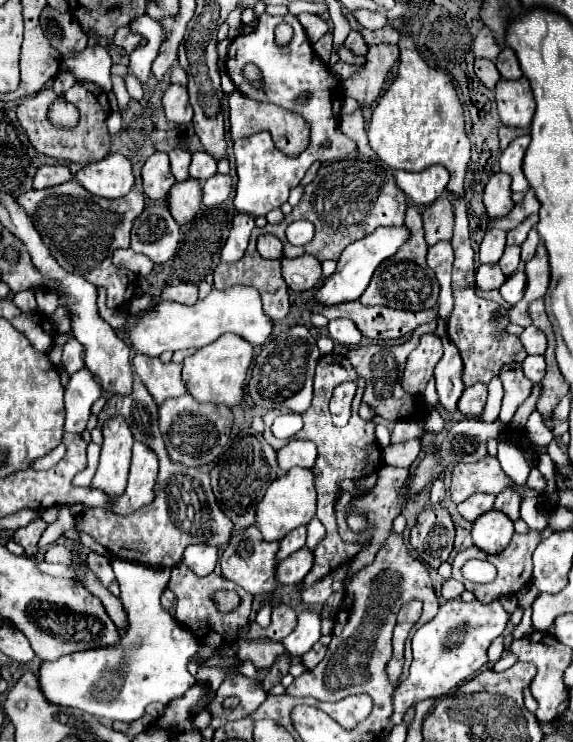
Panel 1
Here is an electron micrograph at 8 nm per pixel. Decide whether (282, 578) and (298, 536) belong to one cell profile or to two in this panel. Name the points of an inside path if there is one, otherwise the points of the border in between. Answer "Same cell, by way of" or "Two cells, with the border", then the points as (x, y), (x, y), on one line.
Two cells, with the border (276, 563), (279, 563), (306, 545)

